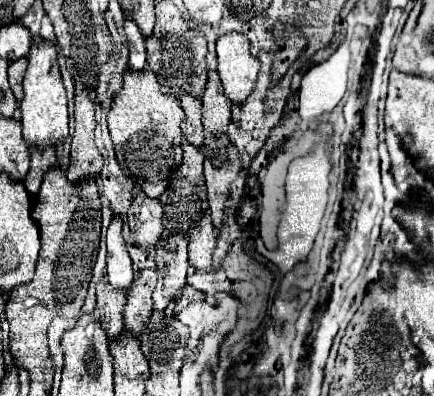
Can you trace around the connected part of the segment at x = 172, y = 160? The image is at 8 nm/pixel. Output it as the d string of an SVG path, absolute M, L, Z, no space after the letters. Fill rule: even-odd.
M128 69L124 73L122 89L112 99L108 111L108 129L122 171L132 177L148 197L160 197L172 179L172 173L182 163L182 119L184 111L180 101L174 99L174 95L162 93L160 83L150 69Z

